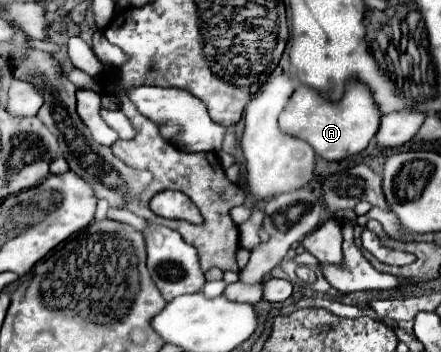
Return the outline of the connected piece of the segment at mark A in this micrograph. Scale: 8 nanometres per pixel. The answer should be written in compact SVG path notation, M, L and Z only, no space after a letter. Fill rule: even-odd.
M348 83L346 95L340 103L330 103L314 93L314 89L298 85L290 95L290 103L278 117L278 125L286 135L306 141L314 153L326 161L340 161L362 153L374 137L374 131L378 131L378 123L380 111L376 109L376 103L370 99L370 93L366 87L362 87L362 83Z

